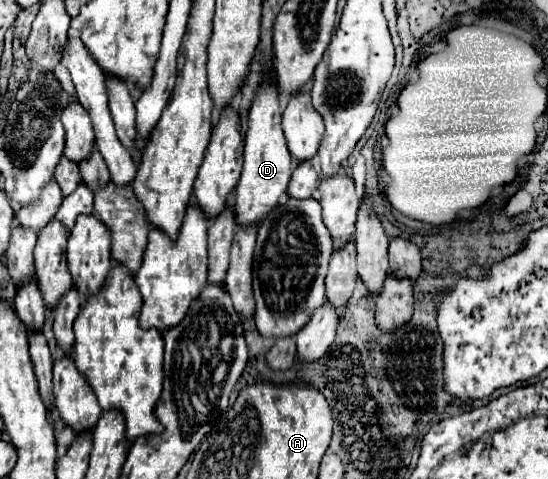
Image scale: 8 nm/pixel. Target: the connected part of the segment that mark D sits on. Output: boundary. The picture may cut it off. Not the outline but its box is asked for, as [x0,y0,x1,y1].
[234,81,292,227]

